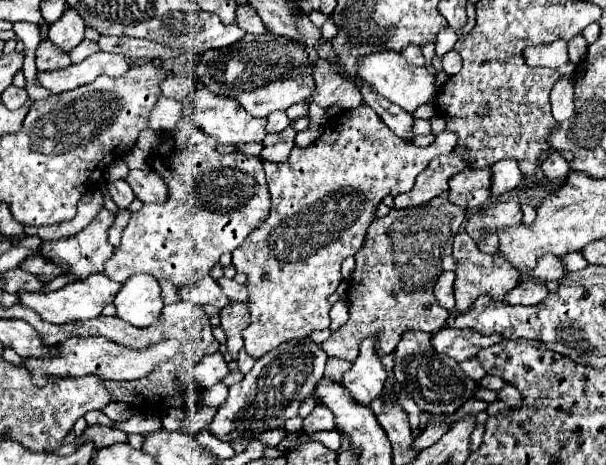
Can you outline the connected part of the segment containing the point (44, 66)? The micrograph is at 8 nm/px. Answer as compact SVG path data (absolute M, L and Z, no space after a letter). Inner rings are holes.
M50 40L40 42L36 50L36 68L40 72L52 72L52 70L62 70L70 66L70 58L66 52L56 48Z

